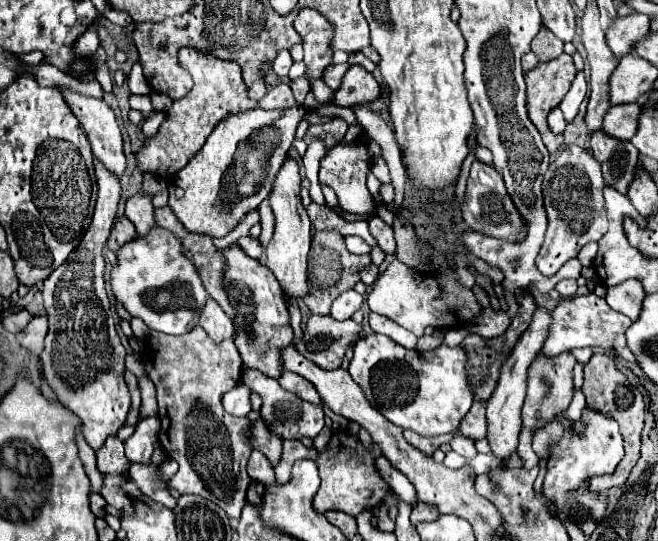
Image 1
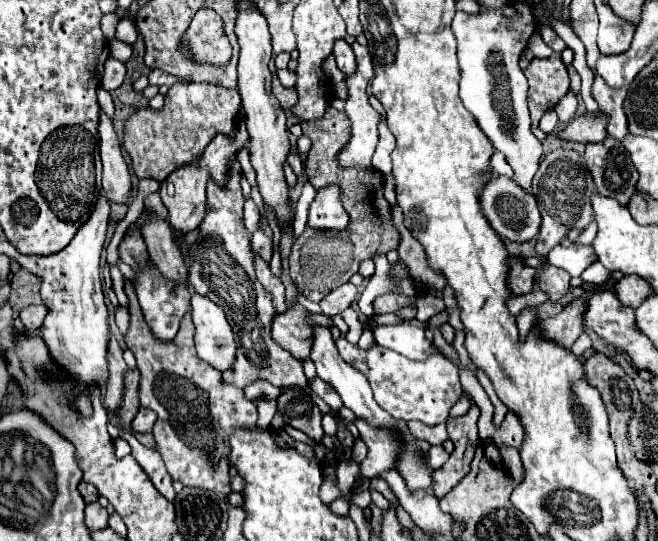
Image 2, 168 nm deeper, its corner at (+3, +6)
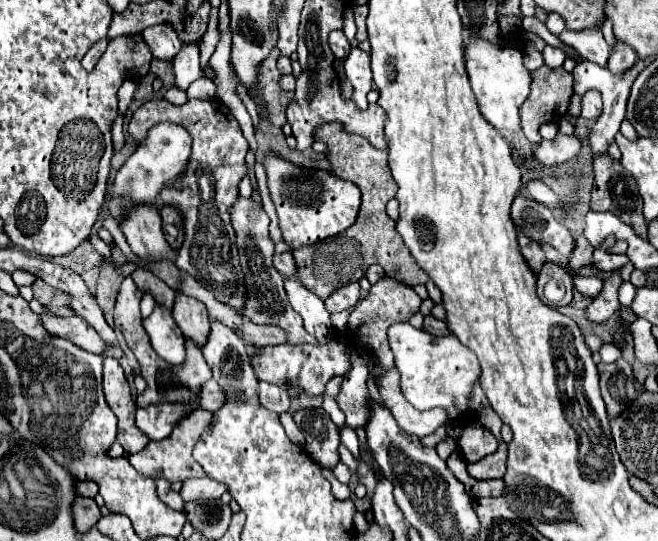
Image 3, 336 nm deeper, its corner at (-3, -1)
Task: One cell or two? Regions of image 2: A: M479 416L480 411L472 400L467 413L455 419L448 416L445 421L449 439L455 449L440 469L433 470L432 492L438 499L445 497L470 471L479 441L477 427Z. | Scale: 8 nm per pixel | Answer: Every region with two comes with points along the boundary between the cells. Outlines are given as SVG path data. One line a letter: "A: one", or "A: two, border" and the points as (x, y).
A: one

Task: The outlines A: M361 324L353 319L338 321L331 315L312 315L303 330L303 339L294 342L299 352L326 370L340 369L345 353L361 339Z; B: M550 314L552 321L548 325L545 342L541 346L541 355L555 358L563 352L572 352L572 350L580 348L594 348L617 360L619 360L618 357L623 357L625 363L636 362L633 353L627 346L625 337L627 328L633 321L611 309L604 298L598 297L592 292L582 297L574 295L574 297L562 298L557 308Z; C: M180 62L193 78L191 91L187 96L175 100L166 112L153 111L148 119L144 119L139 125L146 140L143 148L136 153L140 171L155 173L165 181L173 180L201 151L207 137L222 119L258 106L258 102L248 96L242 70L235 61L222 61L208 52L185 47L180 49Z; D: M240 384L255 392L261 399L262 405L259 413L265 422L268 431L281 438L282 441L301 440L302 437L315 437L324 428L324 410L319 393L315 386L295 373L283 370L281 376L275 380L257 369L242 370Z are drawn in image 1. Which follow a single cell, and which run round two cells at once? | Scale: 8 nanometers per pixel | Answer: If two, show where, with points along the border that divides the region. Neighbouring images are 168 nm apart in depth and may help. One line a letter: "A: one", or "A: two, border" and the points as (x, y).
A: one
B: one
C: two, border (166, 112), (157, 132), (146, 140)
D: two, border (277, 380), (276, 382), (281, 387), (296, 396), (321, 404)

